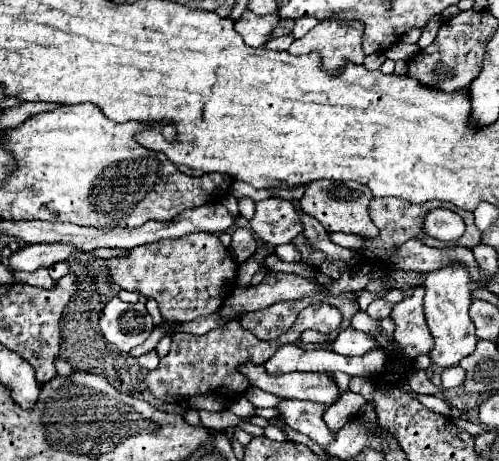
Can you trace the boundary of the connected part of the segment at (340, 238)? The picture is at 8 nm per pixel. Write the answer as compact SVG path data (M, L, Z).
M336 233L336 235L330 235L330 239L340 245L340 247L346 247L346 249L352 249L352 251L362 251L364 249L364 237L358 237L358 235L346 235L346 233Z

